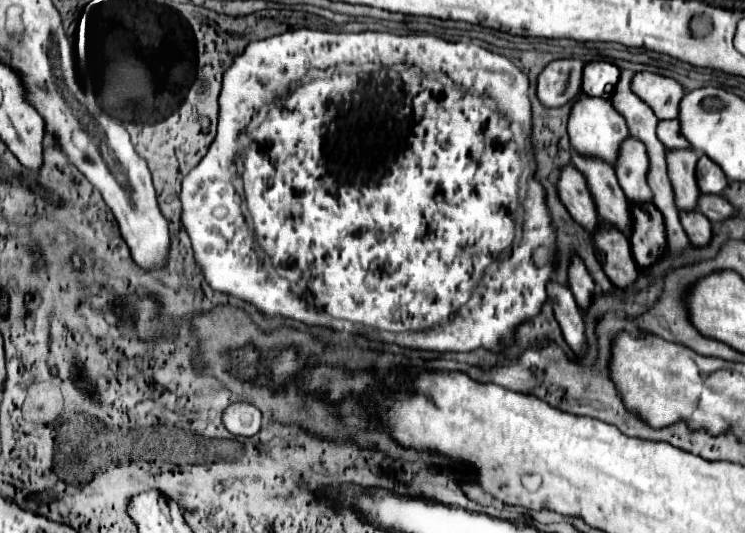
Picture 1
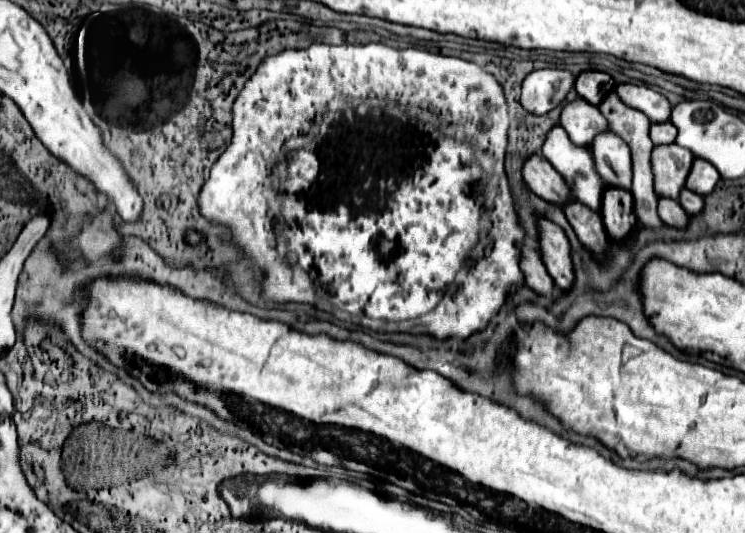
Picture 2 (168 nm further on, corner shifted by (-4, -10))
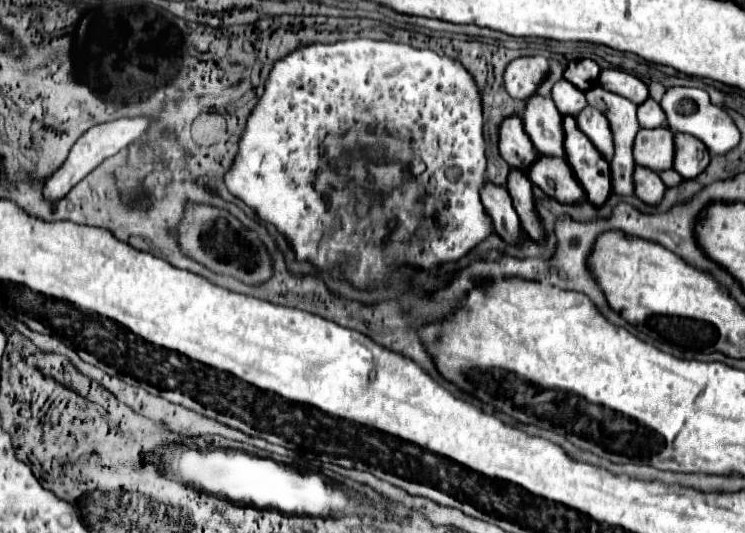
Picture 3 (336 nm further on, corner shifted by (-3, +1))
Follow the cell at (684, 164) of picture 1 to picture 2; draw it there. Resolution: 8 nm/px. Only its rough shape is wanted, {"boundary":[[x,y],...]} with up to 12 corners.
{"boundary":[[669,143],[653,147],[653,187],[677,199],[695,155]]}

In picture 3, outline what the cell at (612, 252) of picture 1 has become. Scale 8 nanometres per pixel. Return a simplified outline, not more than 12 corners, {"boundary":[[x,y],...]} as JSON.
{"boundary":[[536,160],[528,178],[562,204],[586,200],[570,164]]}

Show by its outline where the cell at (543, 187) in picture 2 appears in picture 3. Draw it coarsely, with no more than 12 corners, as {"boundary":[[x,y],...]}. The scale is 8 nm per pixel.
{"boundary":[[522,118],[500,126],[500,154],[512,168],[528,172],[540,158]]}

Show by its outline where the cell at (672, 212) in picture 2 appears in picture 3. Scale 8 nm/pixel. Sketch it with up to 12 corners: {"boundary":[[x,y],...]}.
{"boundary":[[636,166],[636,196],[660,204],[666,184],[656,172]]}

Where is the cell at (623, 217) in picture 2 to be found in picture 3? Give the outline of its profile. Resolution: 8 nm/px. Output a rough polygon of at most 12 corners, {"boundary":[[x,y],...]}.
{"boundary":[[564,118],[568,164],[586,198],[602,206],[610,198],[610,164]]}

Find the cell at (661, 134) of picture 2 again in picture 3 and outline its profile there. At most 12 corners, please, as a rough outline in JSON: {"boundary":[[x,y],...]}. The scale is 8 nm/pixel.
{"boundary":[[656,100],[638,106],[642,128],[660,128],[666,114]]}

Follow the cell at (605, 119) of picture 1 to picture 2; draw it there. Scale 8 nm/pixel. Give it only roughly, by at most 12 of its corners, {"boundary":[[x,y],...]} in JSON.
{"boundary":[[581,97],[563,107],[559,125],[579,147],[607,131],[601,111]]}

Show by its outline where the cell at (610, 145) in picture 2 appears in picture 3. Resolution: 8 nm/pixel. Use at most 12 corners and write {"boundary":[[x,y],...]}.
{"boundary":[[588,106],[576,124],[606,160],[614,140],[608,118]]}

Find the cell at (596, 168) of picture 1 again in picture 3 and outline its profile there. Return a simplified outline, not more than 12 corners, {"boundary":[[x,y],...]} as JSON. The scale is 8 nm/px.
{"boundary":[[528,98],[522,122],[542,156],[566,158],[552,98]]}

